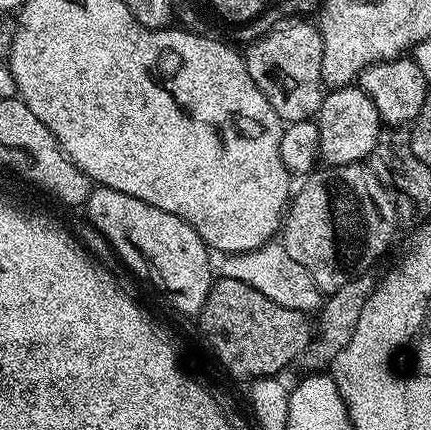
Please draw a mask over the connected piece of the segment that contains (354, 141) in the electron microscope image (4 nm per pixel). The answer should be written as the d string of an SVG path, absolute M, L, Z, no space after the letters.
M357 84L331 89L323 97L322 106L316 115L316 121L320 132L318 156L330 168L347 166L353 162L365 163L374 153L378 136L384 130L383 120L376 112L376 104L372 104L372 100L368 100L368 96L362 91L362 87Z

